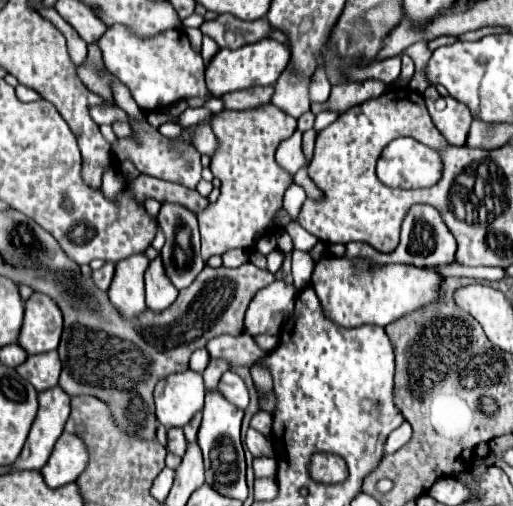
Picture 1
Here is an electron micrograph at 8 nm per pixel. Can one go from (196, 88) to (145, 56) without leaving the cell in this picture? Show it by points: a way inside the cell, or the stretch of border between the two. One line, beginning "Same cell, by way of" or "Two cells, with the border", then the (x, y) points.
Same cell, by way of (170, 76)

